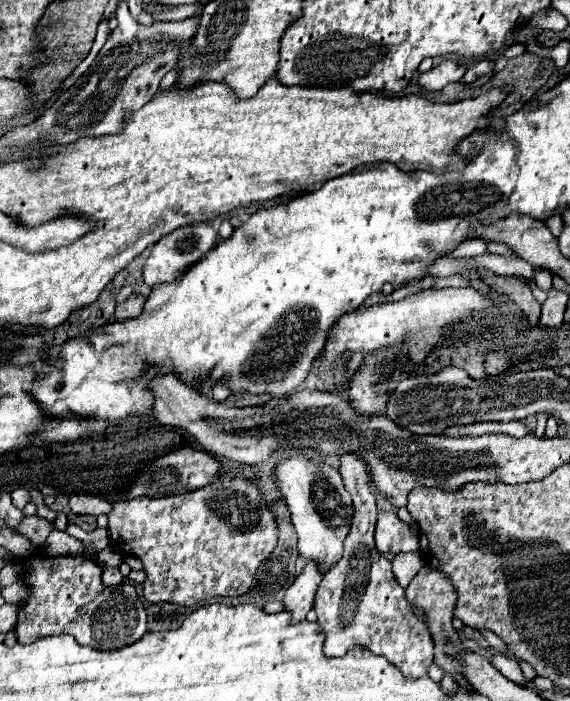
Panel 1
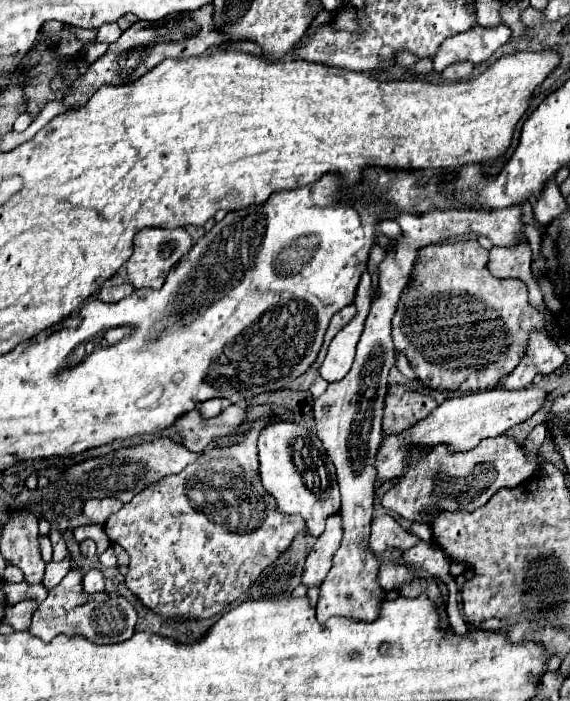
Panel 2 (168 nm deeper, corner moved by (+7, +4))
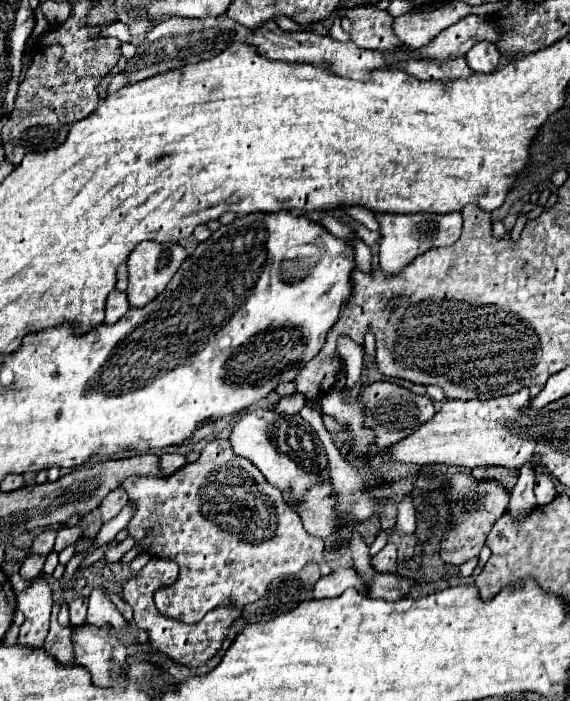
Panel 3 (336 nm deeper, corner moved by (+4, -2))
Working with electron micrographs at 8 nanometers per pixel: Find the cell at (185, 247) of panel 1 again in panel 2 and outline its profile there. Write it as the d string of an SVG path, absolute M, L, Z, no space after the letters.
M143 228L133 240L133 254L127 260L127 278L133 288L155 288L159 290L167 278L167 272L189 252L193 240L183 228Z

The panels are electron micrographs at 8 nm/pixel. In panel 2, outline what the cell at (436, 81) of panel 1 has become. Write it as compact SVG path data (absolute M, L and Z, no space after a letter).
M475 24L475 28L447 38L435 56L435 72L443 72L453 62L469 60L473 64L485 62L499 46L503 46L511 38L511 28L499 24L495 28L483 28Z

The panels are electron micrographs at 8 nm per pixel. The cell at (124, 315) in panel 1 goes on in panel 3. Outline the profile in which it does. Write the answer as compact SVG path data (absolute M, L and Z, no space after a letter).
M114 290L110 292L108 300L106 300L106 324L114 324L118 322L118 318L122 318L126 312L130 310L130 304L128 304L128 296L126 292L120 292L120 290Z

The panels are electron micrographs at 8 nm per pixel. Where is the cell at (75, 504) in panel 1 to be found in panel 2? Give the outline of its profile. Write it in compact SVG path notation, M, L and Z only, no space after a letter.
M101 498L101 500L85 500L83 502L83 514L91 518L93 524L105 524L107 518L117 512L123 506L123 502L115 498Z

